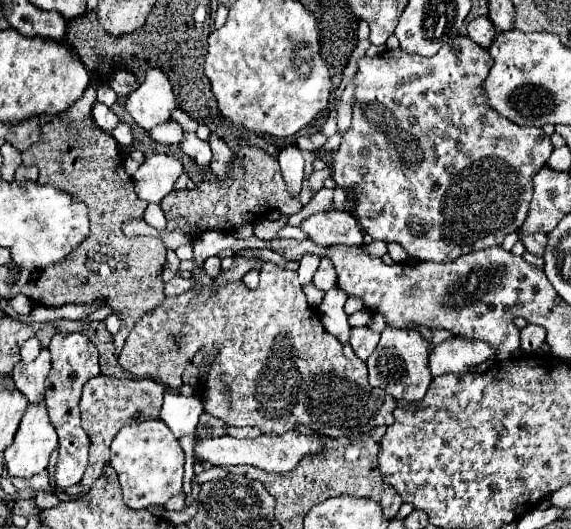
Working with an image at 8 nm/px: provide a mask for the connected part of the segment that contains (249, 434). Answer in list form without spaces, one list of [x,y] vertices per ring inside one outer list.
[[[229,427],[227,434],[239,438],[255,438],[257,435],[259,435],[259,431],[257,431],[257,428],[255,427],[243,427],[243,428],[236,428],[236,427]]]

